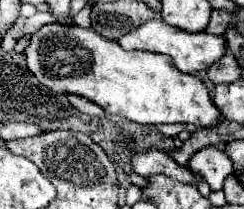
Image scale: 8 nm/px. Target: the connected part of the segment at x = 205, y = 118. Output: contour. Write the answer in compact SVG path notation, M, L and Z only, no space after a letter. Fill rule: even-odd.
M45 24L41 26L29 40L29 46L23 52L27 68L37 76L37 80L53 92L59 94L75 94L99 104L105 112L125 116L139 124L177 124L191 122L203 128L215 126L221 122L219 108L211 102L209 92L201 78L195 74L183 74L175 68L169 56L151 54L151 52L127 52L115 40L107 40L99 36L93 28L79 28L73 24Z

